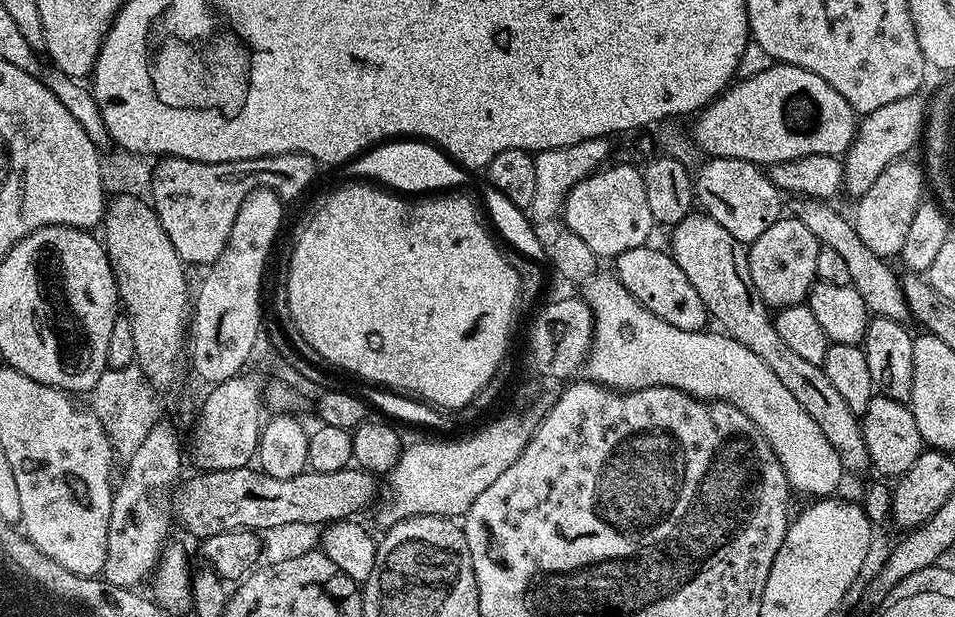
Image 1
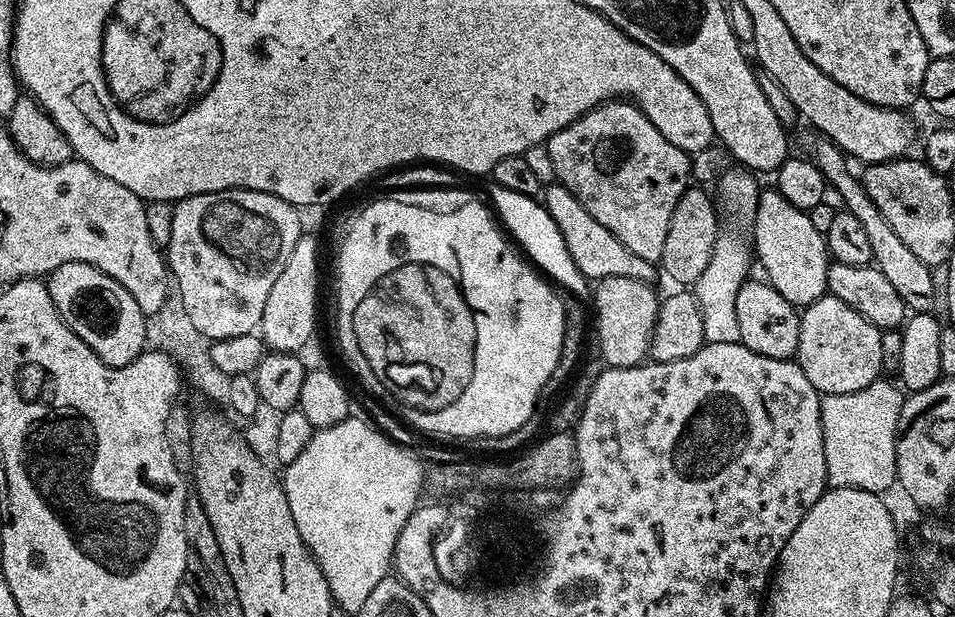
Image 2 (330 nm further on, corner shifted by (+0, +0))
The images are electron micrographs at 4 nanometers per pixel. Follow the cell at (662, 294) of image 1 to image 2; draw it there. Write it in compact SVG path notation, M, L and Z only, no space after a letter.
M558 182L547 185L542 192L542 205L554 220L554 225L558 226L574 265L589 282L605 280L611 276L655 281L656 272L658 276L657 265L646 258L638 258L634 250L626 250L626 246L622 246L622 242L618 242L618 238L614 238L614 234L610 234L610 230L606 230L602 222L593 218L590 210L586 210L586 206L582 206L582 202L578 202L578 198L574 198L574 194L566 190L566 186Z

